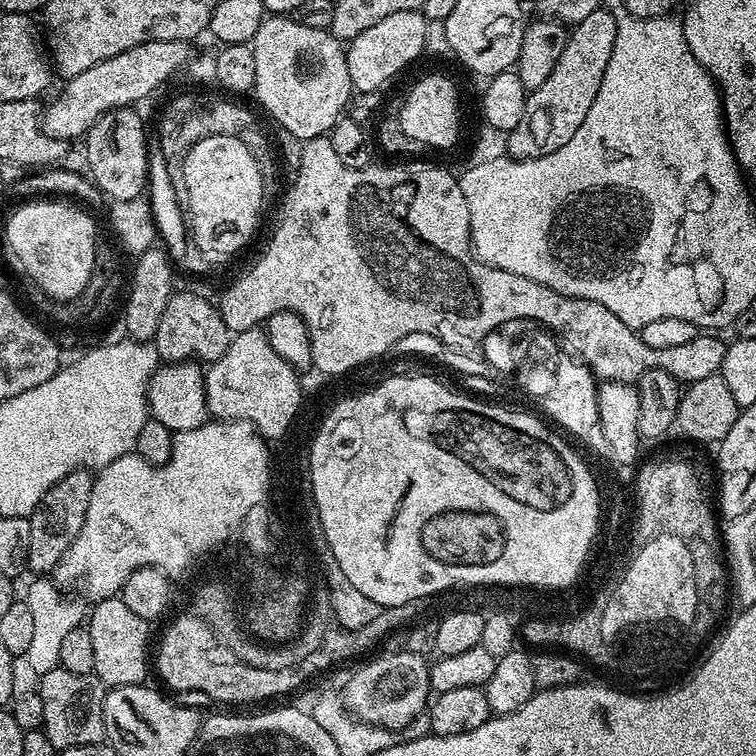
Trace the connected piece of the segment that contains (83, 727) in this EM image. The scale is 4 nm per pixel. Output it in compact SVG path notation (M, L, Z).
M56 667L41 675L38 691L42 698L44 719L43 732L58 750L70 746L90 746L105 743L104 735L104 694L105 685L95 674L70 674L70 670Z

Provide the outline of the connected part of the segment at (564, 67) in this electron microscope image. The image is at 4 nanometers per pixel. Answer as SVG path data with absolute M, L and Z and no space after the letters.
M604 6L574 25L568 34L566 50L562 50L562 58L558 58L558 66L554 66L554 74L550 74L542 86L529 91L522 120L512 132L507 133L509 157L535 160L537 156L566 146L566 142L574 138L578 126L586 122L590 106L594 106L598 86L602 86L602 74L606 74L606 62L610 62L615 37L616 19Z

